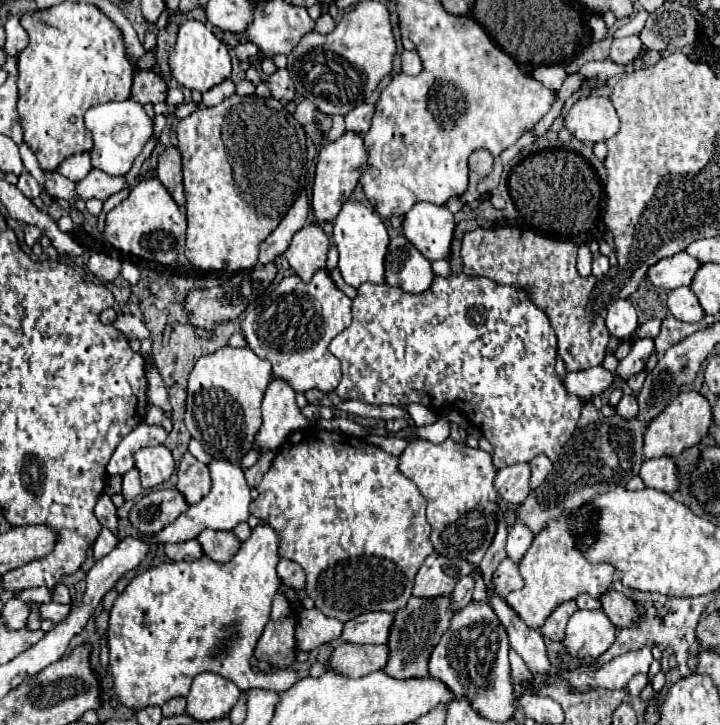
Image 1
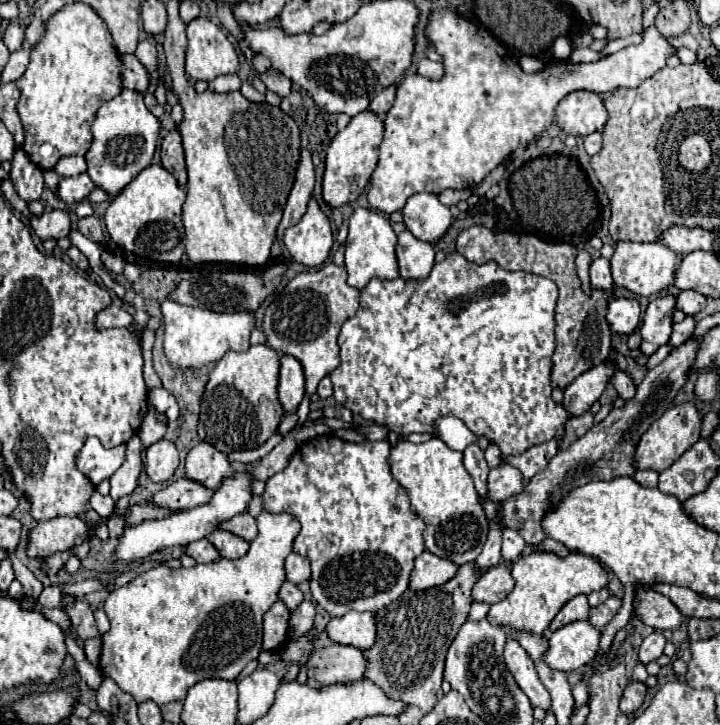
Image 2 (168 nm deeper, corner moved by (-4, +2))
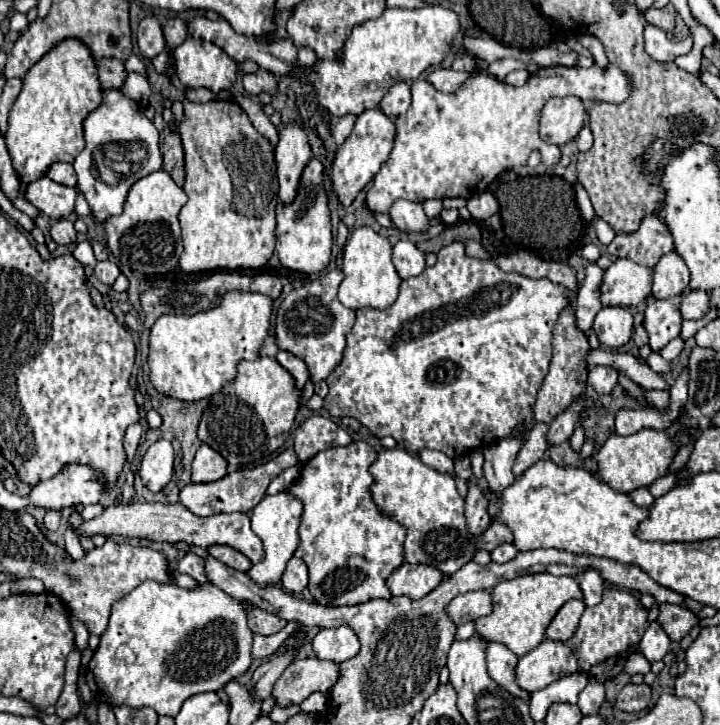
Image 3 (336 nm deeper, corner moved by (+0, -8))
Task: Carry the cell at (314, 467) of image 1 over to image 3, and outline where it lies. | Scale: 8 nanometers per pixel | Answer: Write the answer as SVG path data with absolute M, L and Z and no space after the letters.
M366 442L328 448L310 458L302 466L296 482L288 488L288 492L304 506L298 528L300 546L294 556L306 562L310 572L308 590L322 606L356 606L376 598L392 598L386 580L392 570L398 570L404 564L404 526L394 518L388 518L388 514L380 514L380 508L372 502L372 476L368 468L376 460L376 454L378 452Z

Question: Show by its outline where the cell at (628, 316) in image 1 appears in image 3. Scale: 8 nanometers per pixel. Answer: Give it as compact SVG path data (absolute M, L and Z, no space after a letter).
M606 306L594 318L594 330L608 348L624 346L634 332L634 318L626 308Z

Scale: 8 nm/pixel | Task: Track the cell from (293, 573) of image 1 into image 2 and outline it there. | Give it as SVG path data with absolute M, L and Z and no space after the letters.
M292 552L286 558L286 580L292 584L300 584L304 580L310 580L310 562L308 558Z

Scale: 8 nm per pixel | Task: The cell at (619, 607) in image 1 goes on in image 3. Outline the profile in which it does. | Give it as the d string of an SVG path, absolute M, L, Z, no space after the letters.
M662 604L658 622L672 642L680 642L688 634L688 630L694 624L698 624L698 618L686 608L680 608L674 604Z

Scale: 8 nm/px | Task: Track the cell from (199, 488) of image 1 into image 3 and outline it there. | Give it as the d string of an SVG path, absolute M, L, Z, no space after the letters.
M202 444L192 462L192 482L216 482L226 476L226 460L210 446Z

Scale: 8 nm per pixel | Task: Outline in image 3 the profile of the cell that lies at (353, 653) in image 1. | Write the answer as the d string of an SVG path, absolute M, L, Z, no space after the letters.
M294 660L276 680L272 696L276 704L300 704L314 692L330 692L340 680L340 664L332 660Z

